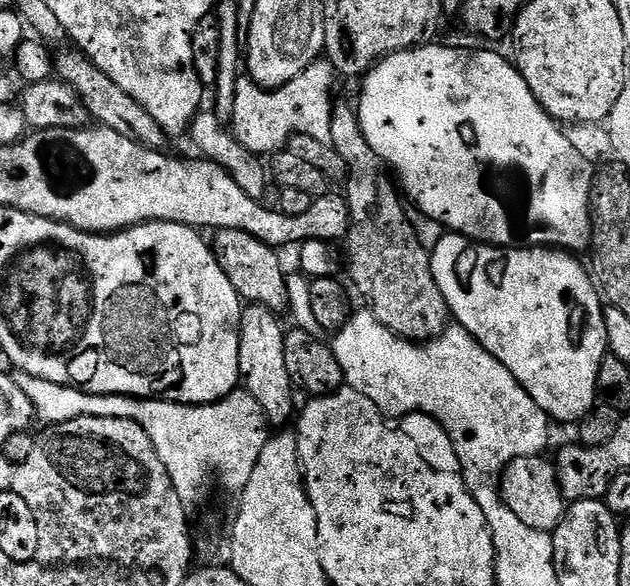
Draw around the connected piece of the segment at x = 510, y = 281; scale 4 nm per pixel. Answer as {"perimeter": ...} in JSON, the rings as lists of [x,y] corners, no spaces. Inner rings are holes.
{"perimeter":[[[453,232],[443,233],[430,256],[436,284],[440,284],[453,321],[496,356],[555,423],[577,423],[596,405],[597,374],[608,354],[603,295],[591,271],[574,258],[573,253],[562,248],[533,244],[503,248]]]}

